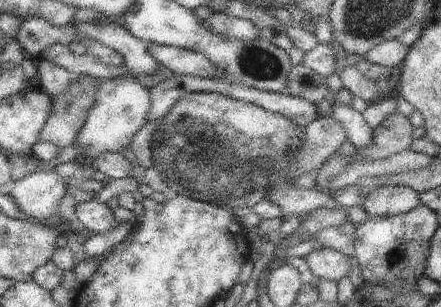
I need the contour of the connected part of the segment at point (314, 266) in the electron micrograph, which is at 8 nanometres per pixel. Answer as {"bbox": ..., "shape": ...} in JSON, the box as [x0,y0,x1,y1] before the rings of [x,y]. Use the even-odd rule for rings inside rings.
{"bbox":[305,248,351,281],"shape":[[[317,248],[305,256],[306,264],[315,278],[339,281],[350,272],[351,258],[338,249]]]}

